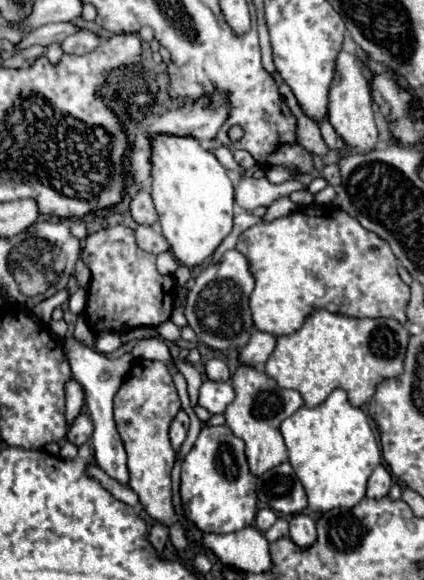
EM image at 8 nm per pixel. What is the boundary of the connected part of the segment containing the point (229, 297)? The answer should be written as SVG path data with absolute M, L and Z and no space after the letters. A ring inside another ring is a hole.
M237 248L227 250L215 266L207 266L197 278L187 294L185 318L199 340L203 340L213 350L243 348L251 334L257 330L251 320L249 296L255 288L255 274L251 272L249 260Z

